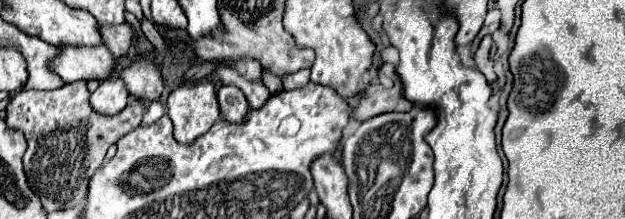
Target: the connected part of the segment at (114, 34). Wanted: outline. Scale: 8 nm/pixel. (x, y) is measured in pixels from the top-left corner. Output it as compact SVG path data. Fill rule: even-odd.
M122 23L122 25L98 25L98 29L100 29L104 45L110 49L110 53L114 57L128 55L130 47L136 41L134 29L128 23Z

